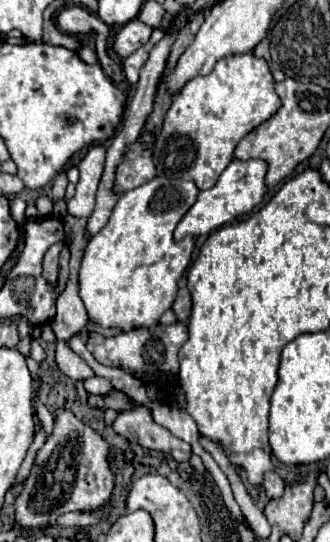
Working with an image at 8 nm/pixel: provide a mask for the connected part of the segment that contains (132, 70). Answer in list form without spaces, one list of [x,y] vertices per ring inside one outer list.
[[[156,28],[156,30],[152,32],[150,40],[148,40],[146,44],[142,44],[134,54],[130,54],[130,56],[124,60],[124,74],[126,74],[126,78],[128,78],[130,84],[136,84],[136,82],[138,82],[140,68],[142,68],[144,62],[148,60],[148,54],[150,54],[152,46],[154,46],[158,40],[162,40],[162,36],[164,36],[164,32]]]

